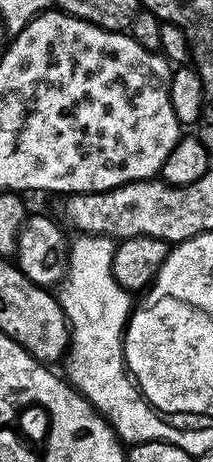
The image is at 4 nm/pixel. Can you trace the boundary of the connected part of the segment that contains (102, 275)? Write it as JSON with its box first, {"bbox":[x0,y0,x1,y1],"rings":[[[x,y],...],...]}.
{"bbox":[57,234,147,445],"rings":[[[79,234],[70,241],[67,254],[67,273],[57,288],[57,299],[63,307],[69,325],[69,347],[65,353],[65,376],[99,413],[115,429],[115,435],[128,445],[144,444],[147,441],[147,412],[143,412],[143,391],[127,370],[123,358],[123,334],[133,311],[132,293],[126,292],[113,278],[113,254],[116,241],[110,236]]]}

